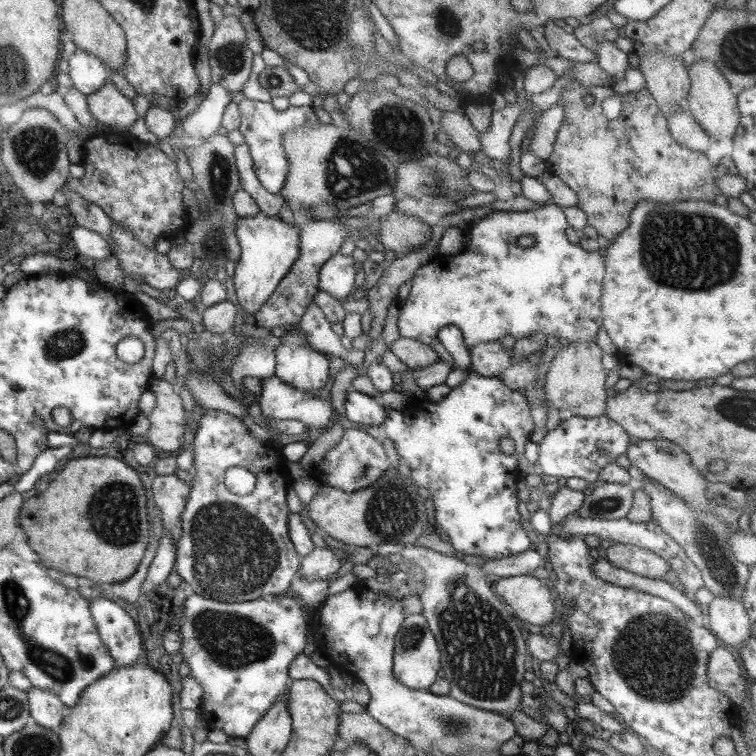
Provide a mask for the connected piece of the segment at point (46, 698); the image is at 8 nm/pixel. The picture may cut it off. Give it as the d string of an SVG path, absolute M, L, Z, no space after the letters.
M32 687L27 695L29 712L36 724L58 731L69 708L52 692Z

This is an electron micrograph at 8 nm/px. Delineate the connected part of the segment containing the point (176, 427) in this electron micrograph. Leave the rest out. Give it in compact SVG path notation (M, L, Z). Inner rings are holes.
M163 378L150 380L150 391L157 398L157 405L148 416L151 422L142 440L162 452L178 453L184 448L184 432L188 428L187 411L177 388Z

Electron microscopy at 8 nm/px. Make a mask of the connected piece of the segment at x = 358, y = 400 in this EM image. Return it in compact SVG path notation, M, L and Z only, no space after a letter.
M349 391L345 400L345 418L360 424L382 426L386 412L379 398L359 391Z

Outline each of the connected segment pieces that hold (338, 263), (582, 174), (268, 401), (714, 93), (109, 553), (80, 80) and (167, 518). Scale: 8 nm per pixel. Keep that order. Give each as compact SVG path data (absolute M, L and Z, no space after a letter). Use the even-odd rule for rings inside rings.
M334 254L320 269L319 290L328 292L330 296L339 300L350 299L354 280L356 280L356 266L352 255Z
M572 81L567 87L562 91L562 96L558 101L561 101L564 106L564 120L562 122L562 126L558 129L557 139L554 143L554 152L551 154L551 157L546 161L548 170L558 176L558 178L562 179L564 184L567 184L578 197L577 207L585 212L587 216L587 222L590 226L594 226L596 228L597 233L600 236L604 236L610 241L613 241L628 225L630 220L630 213L636 203L639 203L641 200L651 200L661 203L671 203L671 202L680 202L687 200L706 200L706 202L714 202L714 198L721 194L720 187L717 185L717 174L716 167L710 164L710 160L706 158L706 154L698 151L690 150L685 146L682 146L671 134L669 128L667 127L667 118L664 118L662 112L660 112L660 108L656 102L656 99L651 95L651 92L645 88L640 91L627 92L623 94L618 94L621 98L622 102L622 112L620 112L620 116L615 120L608 120L603 114L602 111L602 103L606 98L610 98L610 96L616 96L618 93L614 91L614 89L605 86L597 86L597 87L585 87L583 84L580 84L578 81ZM591 94L596 98L594 104L589 106L583 100L583 95Z
M276 375L270 378L260 378L264 381L259 396L259 404L263 415L270 420L299 420L306 427L332 426L336 418L332 413L332 405L320 399L317 392L298 390Z
M711 60L695 61L687 67L687 71L691 87L685 101L686 109L696 122L700 122L700 127L706 132L710 132L712 136L732 138L742 118L738 109L737 91L732 88L726 77Z
M108 456L76 458L66 464L66 468L56 476L44 494L30 498L22 505L19 522L28 535L31 548L48 568L84 576L94 582L115 584L127 581L138 570L138 564L148 546L152 524L148 522L147 500L138 472L134 472L122 460Z
M80 49L67 61L69 62L68 74L74 88L82 94L94 94L105 85L109 68L104 61L98 60L96 56L90 56Z
M176 475L156 476L152 483L152 496L156 503L157 511L164 523L163 531L172 534L172 531L181 515L186 509L186 501L190 499L192 483L183 482Z

